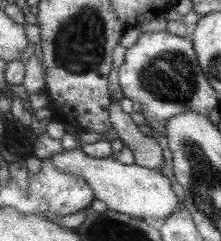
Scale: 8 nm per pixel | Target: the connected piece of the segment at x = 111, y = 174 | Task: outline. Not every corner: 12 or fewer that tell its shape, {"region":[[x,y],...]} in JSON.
{"region":[[83,149],[53,154],[84,176],[114,212],[164,220],[178,208],[160,171],[98,159]]}

